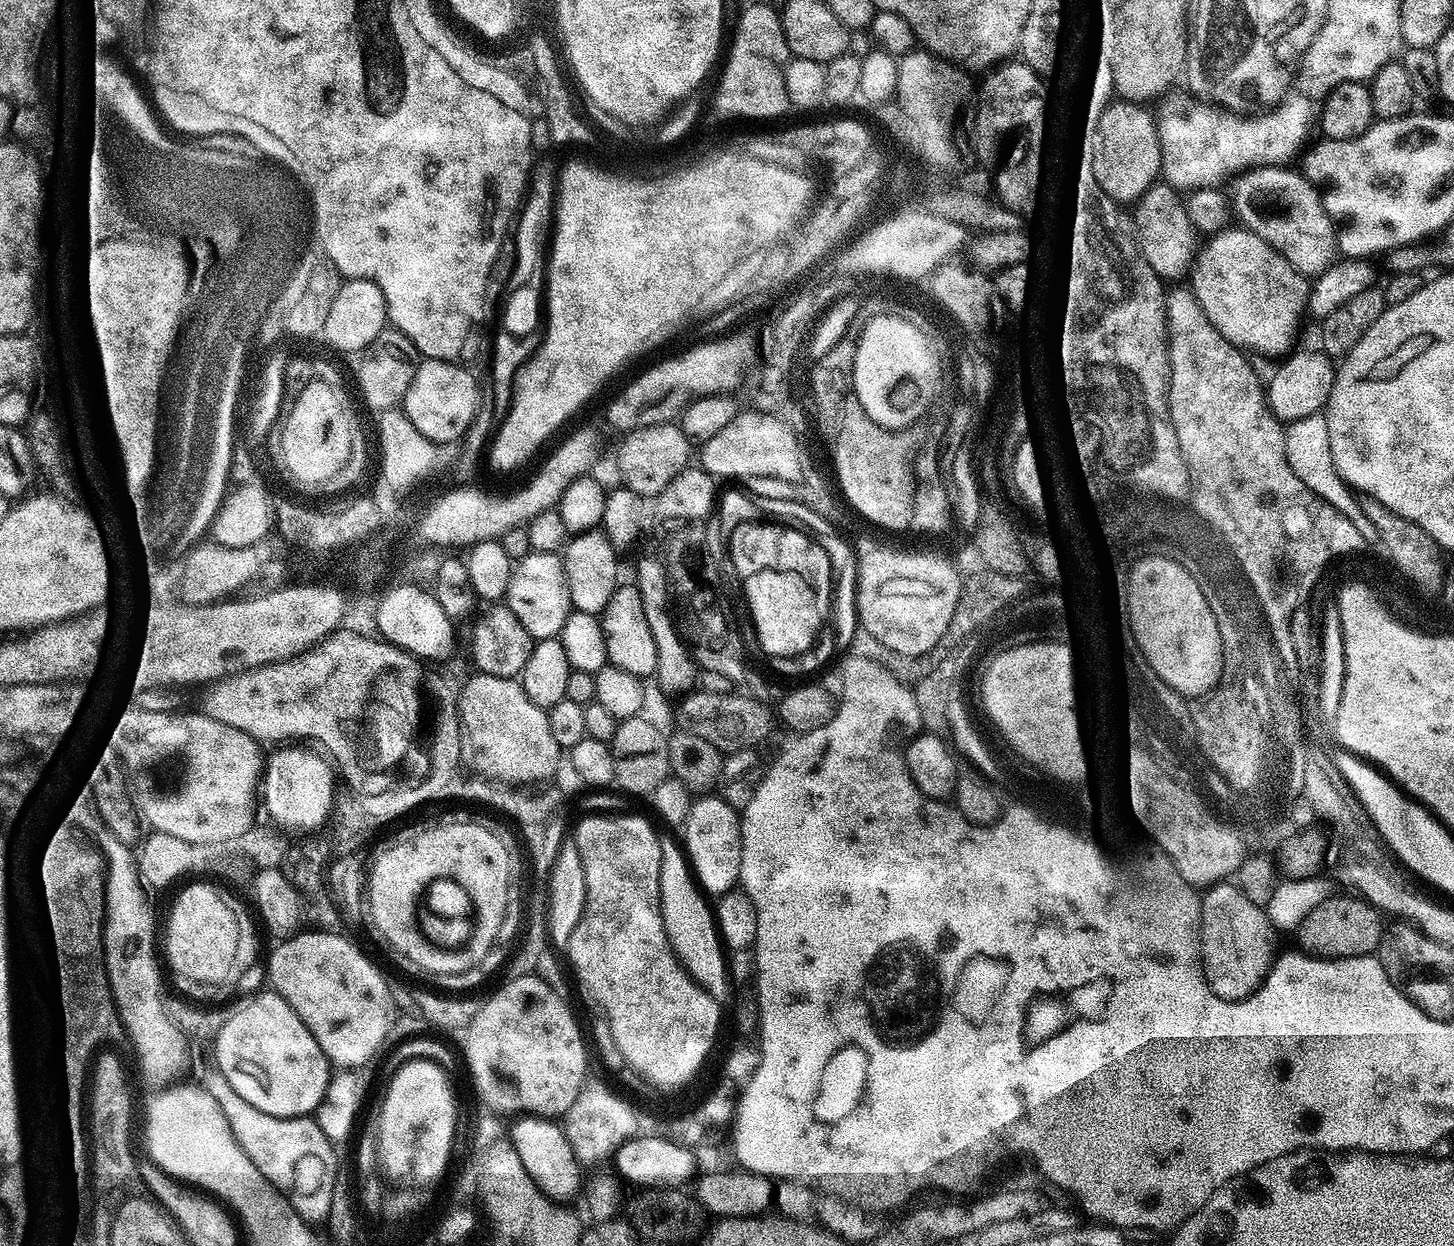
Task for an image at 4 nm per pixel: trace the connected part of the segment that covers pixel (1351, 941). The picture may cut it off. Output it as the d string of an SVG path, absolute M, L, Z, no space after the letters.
M1333 894L1326 898L1326 902L1318 902L1318 906L1314 906L1314 910L1310 910L1310 914L1302 918L1299 928L1295 929L1294 936L1300 943L1297 944L1299 951L1333 962L1355 956L1372 956L1379 949L1386 924L1380 921L1381 909L1375 908L1367 899L1356 896Z

